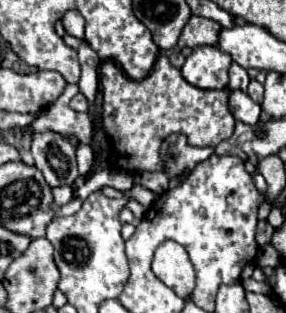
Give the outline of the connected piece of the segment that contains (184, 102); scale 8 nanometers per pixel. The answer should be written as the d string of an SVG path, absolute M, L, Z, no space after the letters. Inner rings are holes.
M161 54L161 56L157 58L155 68L153 68L153 70L151 70L151 74L149 74L147 78L143 78L141 82L137 82L137 80L129 78L129 76L123 72L123 68L119 68L115 62L105 60L99 67L99 81L103 93L103 126L105 128L105 132L107 132L107 136L109 136L109 138L111 138L111 142L113 142L113 148L115 148L115 150L113 150L113 164L115 164L117 168L127 170L129 174L137 174L137 172L163 172L165 162L163 162L163 158L161 158L161 146L163 146L165 138L167 138L167 136L171 136L171 134L185 134L185 136L187 136L187 142L189 142L191 146L211 146L211 148L215 148L215 146L217 146L219 142L223 142L223 140L231 138L231 134L233 134L235 118L233 118L233 114L229 112L229 90L227 90L227 88L225 88L225 90L201 90L201 88L197 88L197 86L189 84L189 82L187 82L187 80L181 76L181 70L177 70L175 66L171 66L171 64L169 64L169 60L167 60L167 56L165 56L165 54Z

